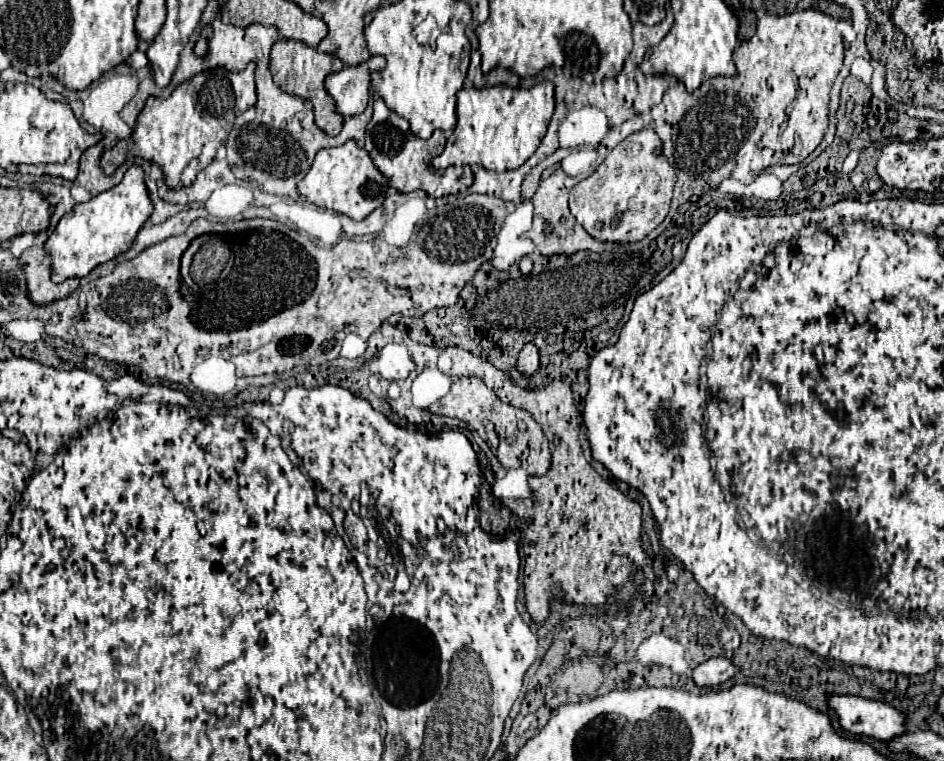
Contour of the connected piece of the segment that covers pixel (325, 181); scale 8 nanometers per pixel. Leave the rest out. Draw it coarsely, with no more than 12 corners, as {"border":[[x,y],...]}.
{"border":[[356,141],[320,149],[298,183],[306,201],[362,221],[382,177]]}

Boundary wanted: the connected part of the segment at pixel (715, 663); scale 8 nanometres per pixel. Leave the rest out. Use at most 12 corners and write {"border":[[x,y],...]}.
{"border":[[716,657],[698,665],[698,687],[718,687],[738,673],[730,659]]}

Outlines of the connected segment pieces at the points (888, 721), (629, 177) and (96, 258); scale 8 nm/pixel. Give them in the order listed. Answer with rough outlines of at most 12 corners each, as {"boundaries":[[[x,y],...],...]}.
{"boundaries":[[[854,695],[828,699],[842,729],[890,741],[908,731],[906,713]],[[650,129],[570,191],[594,239],[638,241],[670,211],[676,175]],[[144,169],[76,205],[46,241],[52,281],[130,249],[154,205]]]}

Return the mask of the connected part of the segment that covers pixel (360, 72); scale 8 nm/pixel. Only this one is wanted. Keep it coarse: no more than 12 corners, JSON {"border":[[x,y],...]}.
{"border":[[370,63],[326,77],[344,117],[362,113],[370,97]]}

